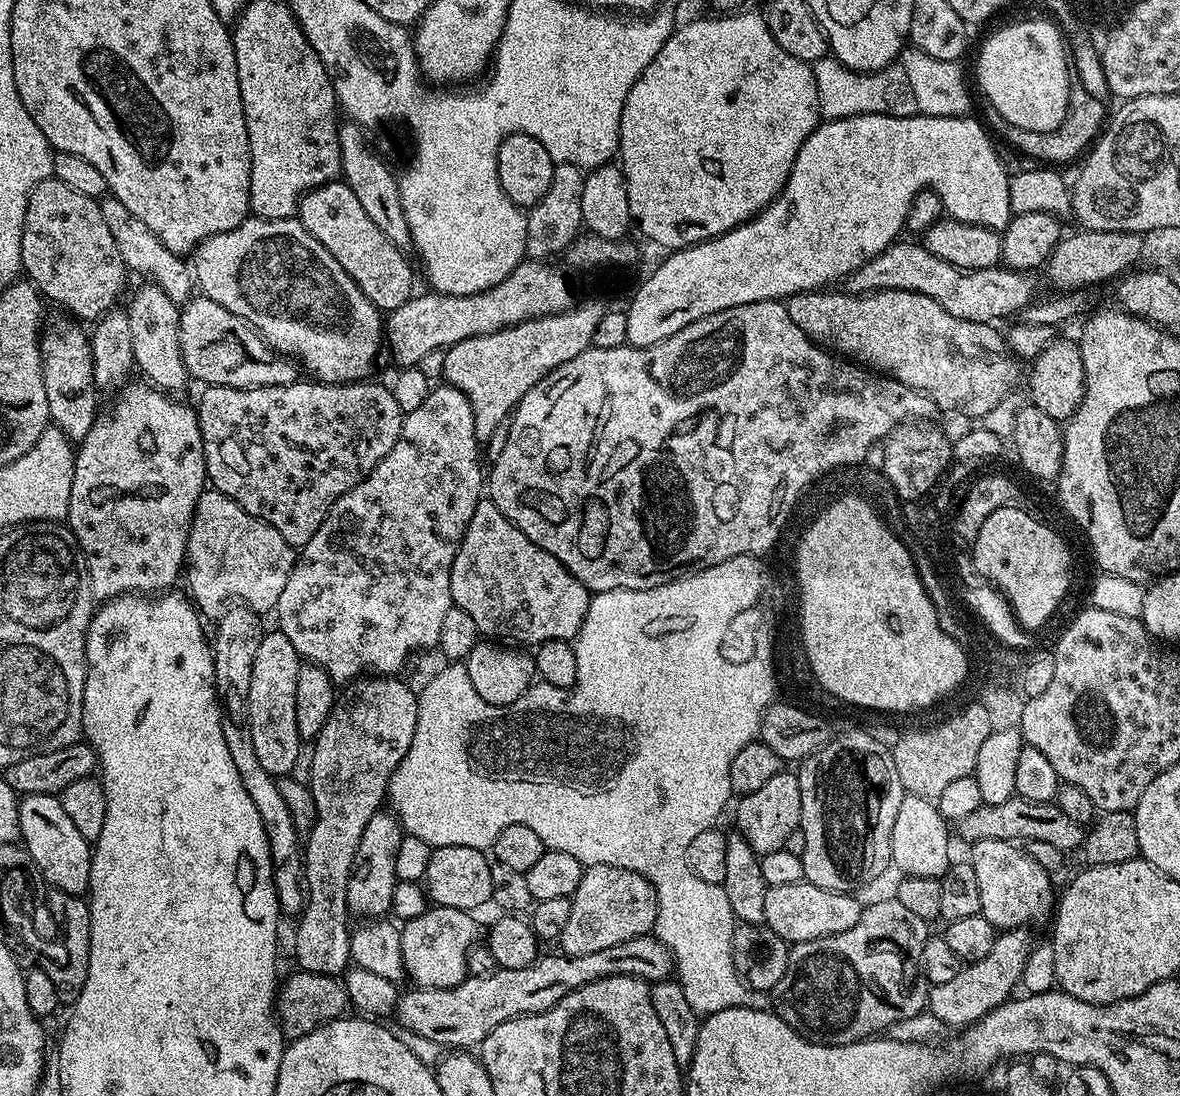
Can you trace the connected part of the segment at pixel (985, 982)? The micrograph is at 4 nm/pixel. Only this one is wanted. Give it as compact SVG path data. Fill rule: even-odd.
M1027 927L1010 928L997 935L994 946L986 958L965 963L958 975L950 982L938 982L928 989L927 1011L944 1022L949 1029L963 1030L998 1006L1002 1006L1013 995L1020 984L1020 976L1026 966L1026 958L1034 947L1034 939ZM956 1028L956 1029L955 1029Z

